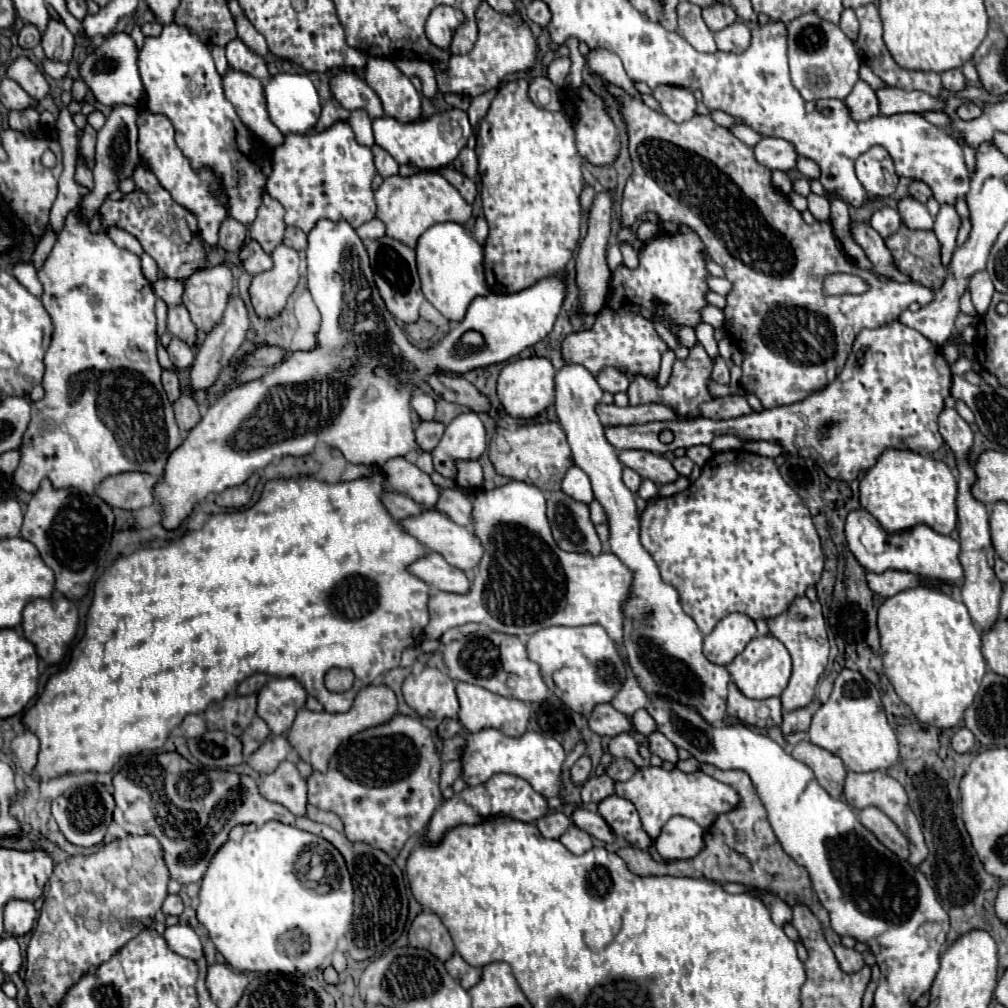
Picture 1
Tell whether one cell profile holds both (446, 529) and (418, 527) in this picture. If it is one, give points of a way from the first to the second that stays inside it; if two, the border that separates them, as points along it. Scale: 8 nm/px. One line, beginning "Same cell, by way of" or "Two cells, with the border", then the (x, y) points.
Same cell, by way of (432, 523)

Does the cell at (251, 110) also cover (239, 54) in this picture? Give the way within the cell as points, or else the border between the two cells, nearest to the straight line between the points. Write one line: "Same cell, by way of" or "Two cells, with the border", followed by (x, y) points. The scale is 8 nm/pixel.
Two cells, with the border (229, 68), (233, 68), (235, 71), (243, 72), (244, 74), (248, 74), (248, 76), (253, 76), (254, 78), (262, 80)

